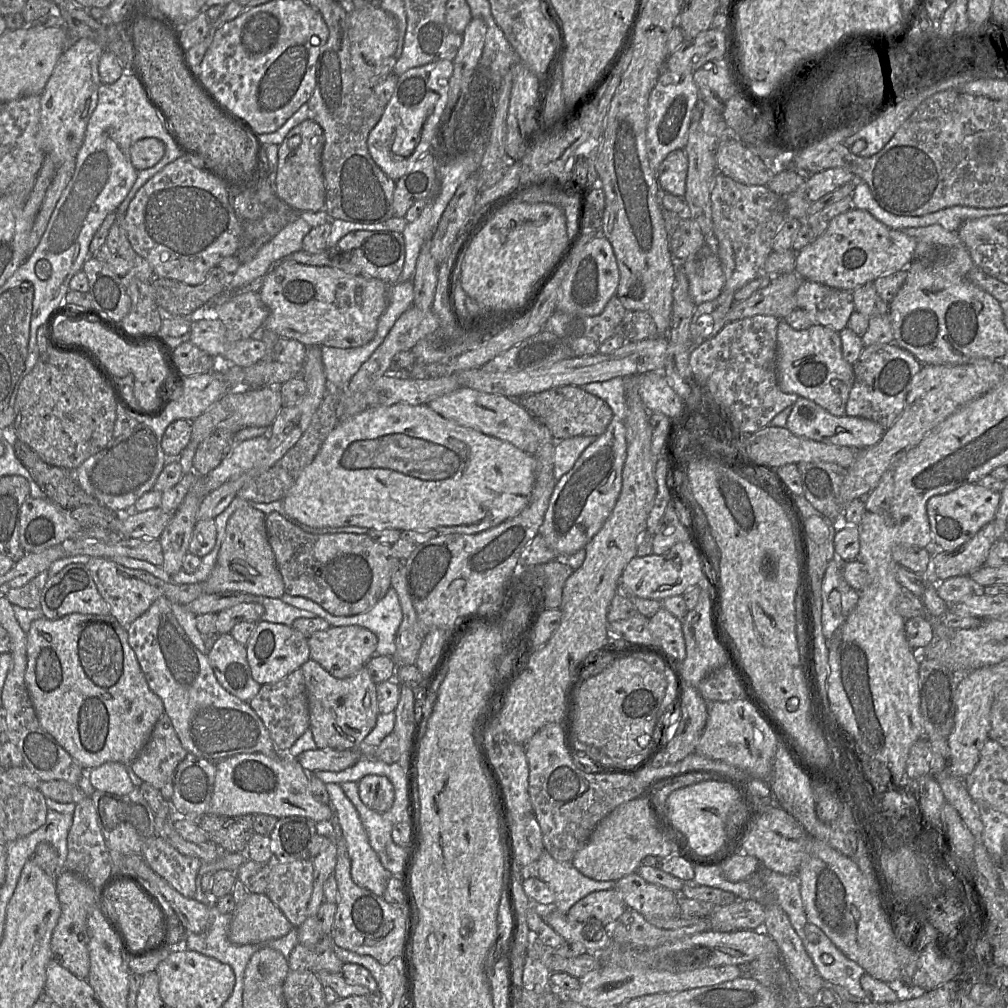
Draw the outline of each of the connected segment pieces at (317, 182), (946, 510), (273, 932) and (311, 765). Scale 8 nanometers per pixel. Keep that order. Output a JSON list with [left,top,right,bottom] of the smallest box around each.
[[274,119,325,212],[926,483,1000,552],[228,893,292,945],[296,749,362,771]]

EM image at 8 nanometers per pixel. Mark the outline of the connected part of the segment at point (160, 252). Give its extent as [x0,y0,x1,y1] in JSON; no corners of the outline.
[123,154,243,285]

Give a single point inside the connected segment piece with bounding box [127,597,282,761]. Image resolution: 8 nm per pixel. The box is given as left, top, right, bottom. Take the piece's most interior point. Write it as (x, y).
(211, 723)

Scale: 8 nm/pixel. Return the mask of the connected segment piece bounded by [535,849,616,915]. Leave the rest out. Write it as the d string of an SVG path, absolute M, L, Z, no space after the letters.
M543 850L535 863L535 877L542 880L555 897L555 909L567 915L579 900L595 891L614 889L616 881L596 881L584 876L571 862L556 861Z

